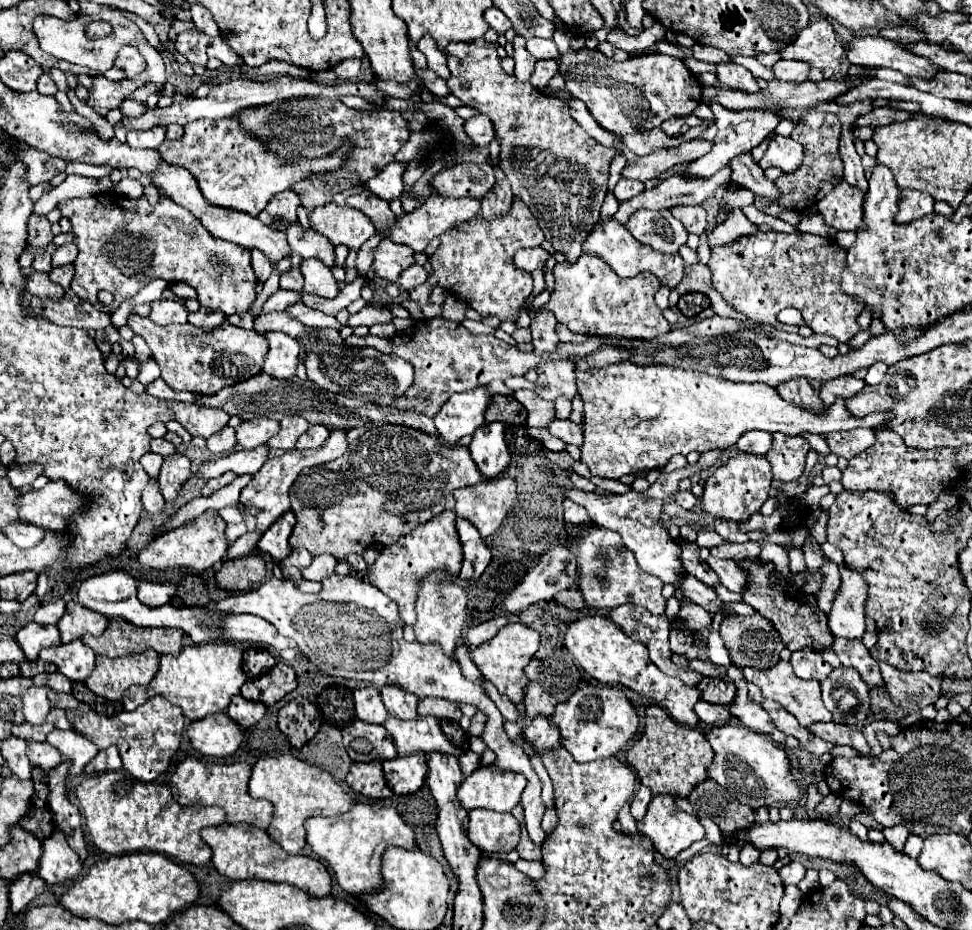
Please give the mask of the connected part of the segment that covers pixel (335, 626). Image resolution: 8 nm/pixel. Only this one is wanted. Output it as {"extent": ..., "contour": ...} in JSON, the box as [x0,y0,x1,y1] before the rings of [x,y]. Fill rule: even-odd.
{"extent":[218,575,546,845],"contour":[[[330,575],[324,579],[324,587],[316,595],[302,593],[292,581],[270,577],[260,589],[246,591],[240,595],[228,597],[228,607],[218,605],[226,613],[252,613],[270,621],[278,633],[292,637],[302,653],[324,673],[332,677],[342,677],[358,681],[362,685],[374,685],[376,689],[384,685],[398,685],[400,689],[422,697],[440,697],[454,703],[476,705],[487,716],[482,741],[496,753],[496,765],[504,771],[522,773],[528,779],[528,785],[522,793],[520,805],[524,807],[524,823],[530,833],[530,839],[536,845],[542,845],[546,835],[540,827],[544,815],[544,803],[540,799],[540,779],[532,769],[532,763],[524,749],[512,743],[502,727],[502,715],[486,691],[462,677],[458,663],[442,653],[440,645],[420,645],[418,641],[404,641],[402,621],[396,609],[396,603],[380,593],[374,585],[358,577],[340,577]]]}

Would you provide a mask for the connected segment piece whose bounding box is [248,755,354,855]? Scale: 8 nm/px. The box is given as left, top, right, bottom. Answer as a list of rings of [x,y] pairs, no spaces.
[[[292,755],[266,757],[256,761],[248,783],[248,793],[254,799],[266,799],[274,805],[274,819],[268,827],[268,835],[290,855],[298,855],[306,847],[304,821],[308,817],[340,815],[346,813],[354,803],[328,771],[322,771],[316,765],[308,765],[306,761],[300,761]]]

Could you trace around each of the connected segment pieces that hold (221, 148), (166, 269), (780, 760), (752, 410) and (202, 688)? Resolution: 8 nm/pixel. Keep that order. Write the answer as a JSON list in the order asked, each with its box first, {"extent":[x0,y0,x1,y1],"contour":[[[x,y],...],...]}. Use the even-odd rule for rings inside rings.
[{"extent":[156,115,344,201],"contour":[[[236,115],[218,121],[192,121],[186,125],[180,141],[166,139],[156,151],[164,157],[164,161],[168,161],[168,165],[188,169],[198,181],[200,193],[206,201],[270,201],[270,195],[291,189],[304,177],[338,169],[344,161],[342,153],[334,153],[320,159],[284,163],[274,153],[268,153],[256,137],[244,133]]]},{"extent":[56,193,257,315],"contour":[[[160,193],[160,203],[150,205],[146,197],[138,199],[126,199],[120,195],[94,195],[88,199],[66,199],[56,205],[72,223],[74,243],[78,247],[78,257],[74,261],[74,279],[70,289],[84,301],[90,301],[98,311],[112,313],[120,303],[134,297],[144,285],[148,285],[152,279],[160,277],[164,281],[184,281],[192,285],[198,291],[198,301],[202,307],[218,309],[226,315],[242,313],[248,309],[248,305],[256,299],[257,279],[250,267],[250,250],[240,245],[216,239],[208,233],[208,229],[196,219],[188,209],[176,205],[164,193]],[[108,291],[114,295],[114,301],[110,305],[102,305],[98,301],[98,293]]]},{"extent":[708,725,802,807],"contour":[[[722,725],[708,731],[708,741],[714,749],[714,761],[708,775],[728,789],[742,805],[752,807],[782,807],[802,799],[802,787],[790,769],[790,761],[768,735],[750,731],[742,725]]]},{"extent":[576,361,892,479],"contour":[[[620,361],[608,367],[598,369],[576,369],[576,387],[578,395],[584,403],[584,445],[582,445],[582,461],[588,465],[592,475],[606,479],[620,479],[628,473],[640,473],[650,469],[664,467],[672,455],[688,455],[690,451],[704,453],[708,449],[728,449],[734,447],[736,441],[752,429],[768,431],[768,433],[784,433],[784,435],[800,435],[804,431],[828,435],[832,431],[856,429],[856,427],[872,427],[884,425],[892,419],[890,413],[872,413],[864,419],[852,417],[844,409],[844,399],[836,399],[834,405],[824,407],[822,413],[806,411],[798,405],[786,403],[774,387],[760,383],[734,383],[724,377],[712,377],[700,371],[688,371],[682,367],[670,365],[636,365],[632,361]]]},{"extent":[124,643,246,721],"contour":[[[206,643],[206,645],[186,645],[178,657],[162,655],[160,669],[156,677],[146,687],[132,685],[124,697],[124,709],[132,711],[146,703],[146,699],[154,695],[164,695],[170,703],[178,705],[186,719],[198,721],[206,715],[226,711],[230,699],[240,695],[240,687],[244,685],[246,675],[242,671],[242,651],[232,643]]]}]

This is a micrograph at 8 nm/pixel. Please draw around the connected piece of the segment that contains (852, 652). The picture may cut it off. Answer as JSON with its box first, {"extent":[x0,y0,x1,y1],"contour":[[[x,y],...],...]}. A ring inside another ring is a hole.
{"extent":[832,637,884,689],"contour":[[[838,637],[838,639],[834,639],[832,649],[844,667],[852,667],[860,673],[860,677],[864,677],[864,681],[870,689],[884,685],[882,677],[880,677],[880,667],[870,657],[870,653],[862,641],[848,641],[848,639]]]}

